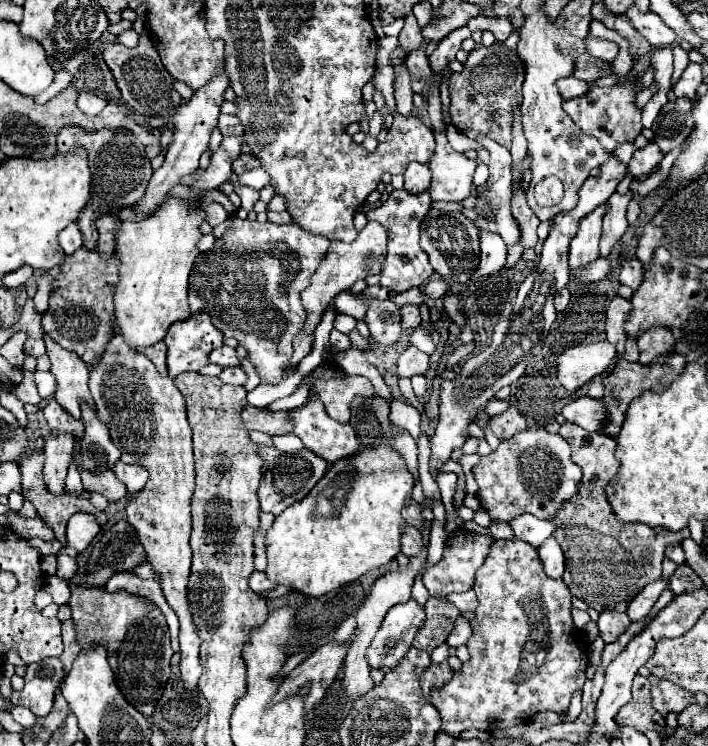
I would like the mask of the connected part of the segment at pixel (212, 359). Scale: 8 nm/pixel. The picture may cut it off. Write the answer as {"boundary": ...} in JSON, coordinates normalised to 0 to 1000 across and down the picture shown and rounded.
{"boundary":[[[306,465],[295,473],[295,487],[306,487],[312,492],[323,492],[323,489],[338,489],[338,481],[335,481],[335,473],[332,468],[326,465]]]}

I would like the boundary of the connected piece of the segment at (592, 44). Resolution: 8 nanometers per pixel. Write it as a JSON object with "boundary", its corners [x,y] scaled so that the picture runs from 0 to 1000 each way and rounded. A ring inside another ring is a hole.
{"boundary":[[[826,50],[826,60],[829,60],[829,71],[843,76],[843,79],[852,79],[852,82],[866,82],[874,71],[874,63],[863,55],[855,55],[855,52],[846,52],[846,50]]]}

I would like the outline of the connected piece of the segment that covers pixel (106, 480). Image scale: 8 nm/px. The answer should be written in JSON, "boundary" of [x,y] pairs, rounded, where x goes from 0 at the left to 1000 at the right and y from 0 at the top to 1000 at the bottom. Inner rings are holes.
{"boundary":[[[114,631],[117,639],[117,653],[123,658],[137,658],[145,661],[154,672],[168,672],[179,664],[179,653],[174,645],[165,642],[165,637],[126,637],[123,631]]]}

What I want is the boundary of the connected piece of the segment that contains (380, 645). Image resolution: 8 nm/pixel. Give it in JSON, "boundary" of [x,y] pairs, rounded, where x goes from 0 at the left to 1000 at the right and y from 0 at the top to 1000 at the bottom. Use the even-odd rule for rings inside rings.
{"boundary":[[[583,803],[575,808],[558,811],[544,824],[532,851],[516,873],[524,897],[538,894],[561,894],[572,881],[578,867],[583,865],[583,854],[589,843],[597,838],[600,819]]]}

